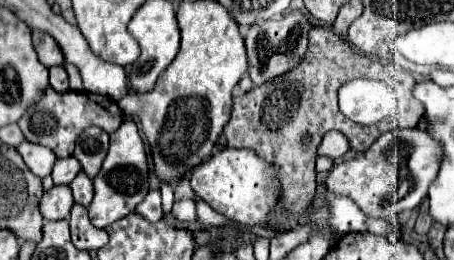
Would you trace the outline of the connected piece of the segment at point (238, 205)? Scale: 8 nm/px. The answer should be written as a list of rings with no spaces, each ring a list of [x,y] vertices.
[[[225,147],[193,171],[191,189],[217,213],[243,225],[267,227],[267,219],[279,199],[279,177],[275,165],[259,157],[253,149]]]

